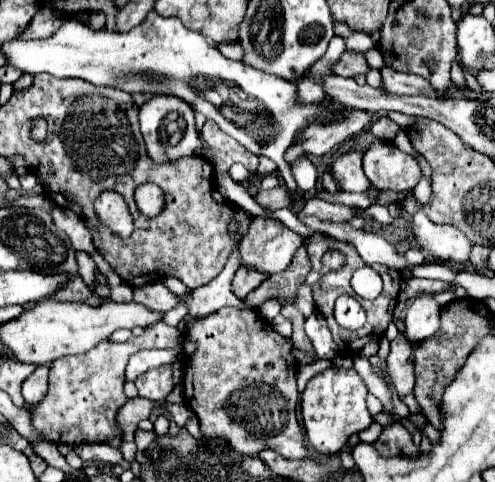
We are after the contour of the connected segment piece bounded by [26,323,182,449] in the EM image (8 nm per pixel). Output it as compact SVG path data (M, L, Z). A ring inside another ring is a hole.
M156 323L148 327L144 335L132 337L124 343L100 341L100 345L92 347L88 353L56 359L50 367L48 393L42 397L38 405L26 407L32 413L34 429L46 441L52 441L56 445L104 443L120 449L124 439L116 417L120 407L124 405L122 385L124 385L124 369L128 365L128 359L142 349L178 347L180 343L182 343L182 333L176 327L170 327L166 323Z

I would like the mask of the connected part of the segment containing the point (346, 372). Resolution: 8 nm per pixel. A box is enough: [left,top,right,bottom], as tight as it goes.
[302,369,372,455]

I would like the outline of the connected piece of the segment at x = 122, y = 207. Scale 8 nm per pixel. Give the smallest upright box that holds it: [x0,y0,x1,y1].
[94,191,134,237]

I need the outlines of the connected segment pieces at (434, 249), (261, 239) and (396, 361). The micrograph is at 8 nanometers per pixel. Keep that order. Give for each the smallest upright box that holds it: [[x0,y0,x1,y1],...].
[[412,211,472,263],[238,217,304,275],[388,337,420,413]]

